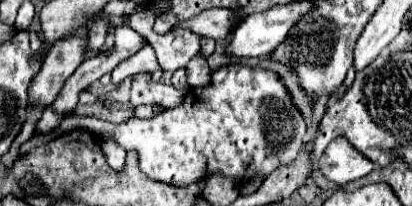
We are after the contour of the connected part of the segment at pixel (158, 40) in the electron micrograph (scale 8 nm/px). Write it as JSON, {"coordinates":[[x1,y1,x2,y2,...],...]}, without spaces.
{"coordinates":[[187,29,169,31,165,35,147,31,143,33,143,37,147,37,149,45,155,49,161,71,169,71,169,73,183,69,201,49,201,43,199,43,201,37,195,37,195,33]]}

